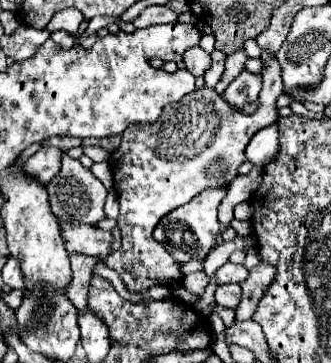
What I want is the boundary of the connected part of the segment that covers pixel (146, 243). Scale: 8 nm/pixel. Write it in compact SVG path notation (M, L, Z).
M263 51L261 61L263 89L259 93L259 109L253 115L229 109L215 89L203 87L177 101L177 105L169 105L157 125L145 125L145 129L129 127L123 133L119 149L111 153L109 165L121 205L117 219L121 249L107 259L107 265L123 279L129 293L145 293L155 285L171 287L183 281L185 273L181 273L181 263L151 237L157 221L175 207L189 203L203 189L229 185L245 161L245 147L251 137L279 119L275 107L277 97L283 93L279 63L269 51Z

